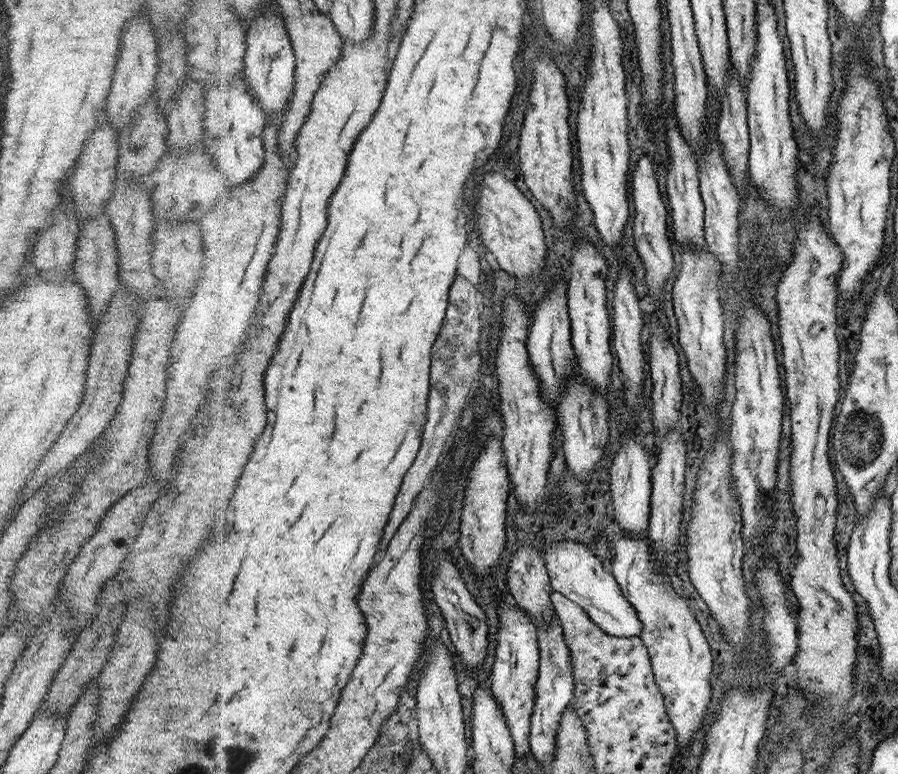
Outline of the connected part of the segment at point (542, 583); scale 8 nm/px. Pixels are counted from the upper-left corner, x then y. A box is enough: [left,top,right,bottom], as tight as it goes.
[508,546,557,626]

